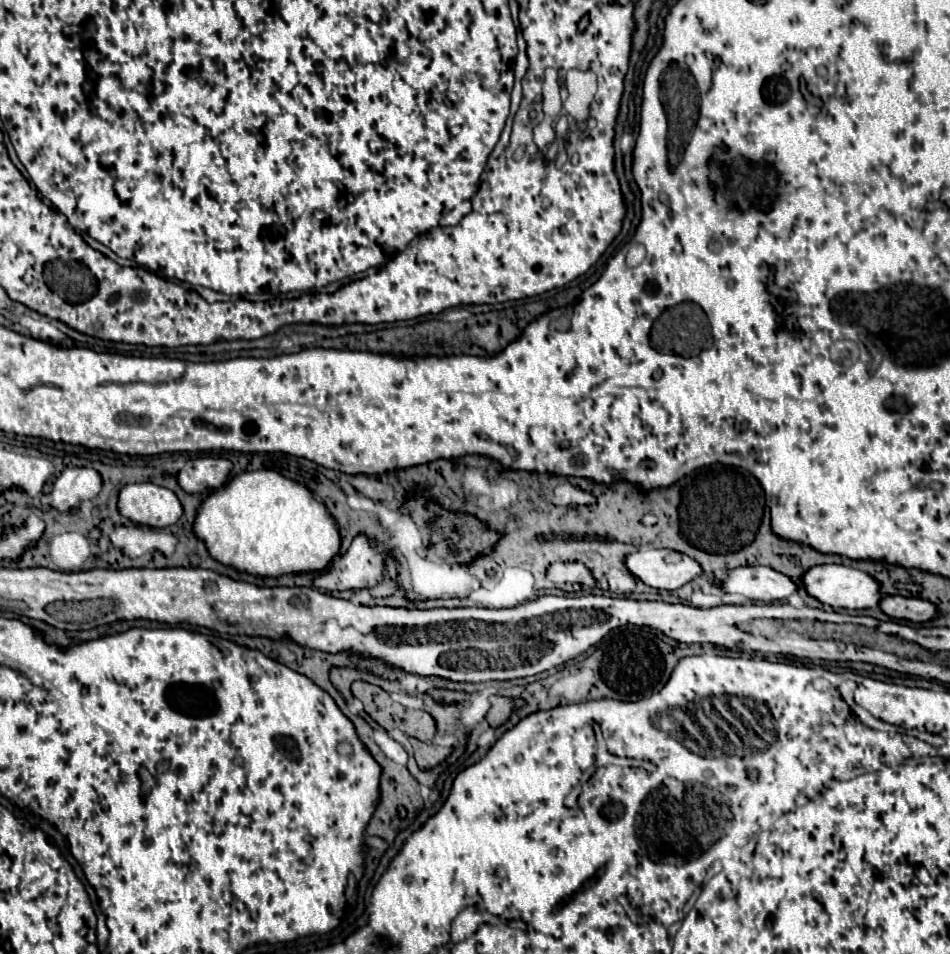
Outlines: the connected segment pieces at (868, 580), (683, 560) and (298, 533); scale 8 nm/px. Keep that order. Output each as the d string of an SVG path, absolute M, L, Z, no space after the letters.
M816 565L810 567L802 575L804 589L810 597L818 599L824 605L830 605L832 609L866 609L876 607L880 599L878 583L864 571L856 571L844 565Z
M640 549L626 555L624 563L642 583L670 591L686 585L702 571L694 559L672 549Z
M272 469L238 473L230 477L224 487L208 493L196 509L192 533L206 545L212 559L254 577L324 571L324 567L328 567L328 563L332 563L332 559L340 553L342 545L336 521L328 515L328 511L324 511L324 503L320 503L320 499L312 499L312 491L308 491L308 487L300 487L300 483L292 483L292 479L284 479L284 475Z

